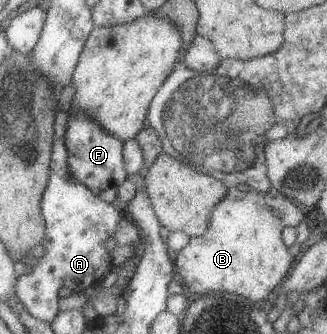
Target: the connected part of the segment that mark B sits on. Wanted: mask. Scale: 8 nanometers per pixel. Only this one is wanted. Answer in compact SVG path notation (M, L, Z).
M230 187L227 196L214 208L210 219L209 230L203 236L192 237L189 244L176 254L177 279L197 297L207 293L235 293L247 297L254 304L269 298L295 266L295 258L291 256L289 247L283 244L283 230L305 220L304 207L275 187L266 193L255 190L242 192L239 188Z

